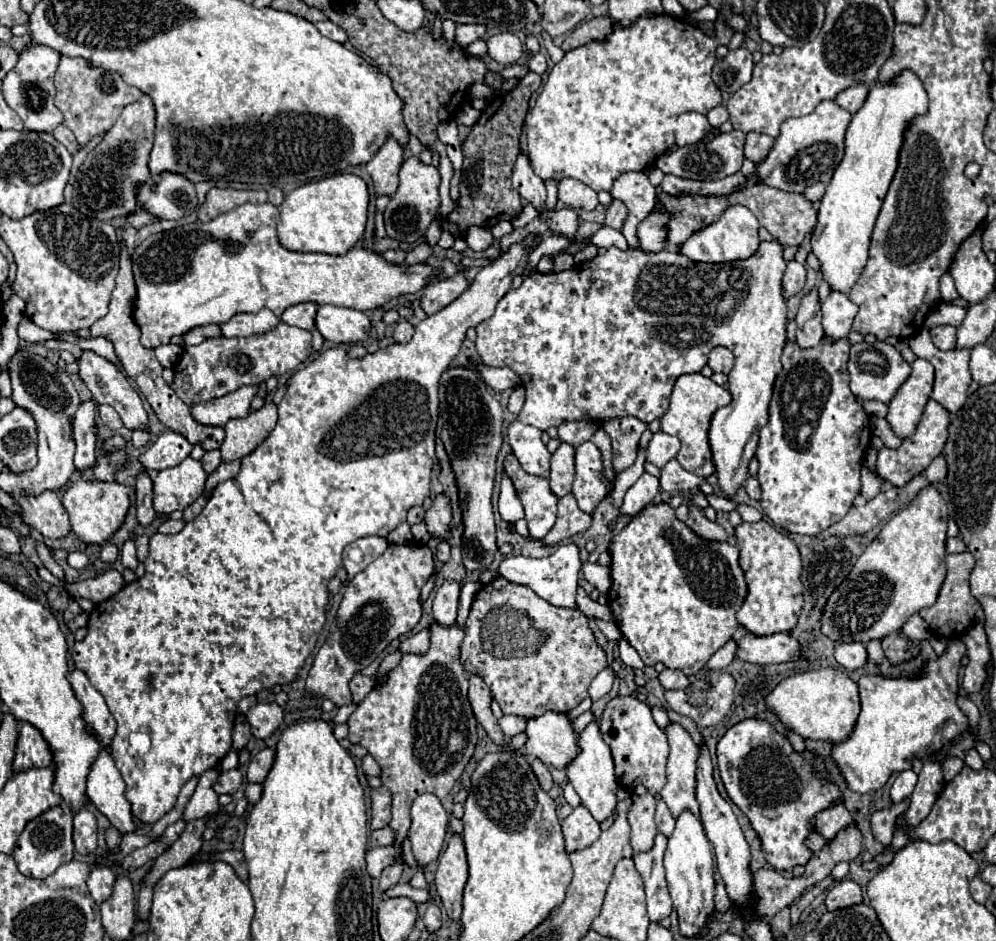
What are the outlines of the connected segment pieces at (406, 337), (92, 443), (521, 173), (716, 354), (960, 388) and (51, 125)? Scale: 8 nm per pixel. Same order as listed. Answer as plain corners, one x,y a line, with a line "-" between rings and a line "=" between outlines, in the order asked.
400,320
400,322
396,324
396,328
394,328
394,336
392,336
392,338
394,338
396,342
404,344
404,342
410,342
412,334
414,334
412,324
410,324
410,322
406,322
406,320
=
94,400
84,402
74,416
74,440
76,440
76,456
74,464
78,470
92,466
92,458
96,458
96,430
94,430
96,404
=
520,154
516,164
514,164
512,186
518,188
520,196
526,198
540,212
540,218
542,218
544,216
544,208
546,208
544,180
534,174
534,170
532,170
532,166
530,166
530,162
528,162
528,158
524,154
=
716,346
710,352
710,356
708,356
708,366
712,368
712,372
730,374
730,370
734,368
734,354
732,354
732,350
728,350
724,346
=
926,328
910,338
910,348
916,356
926,358
936,368
932,400
942,404
950,414
956,414
968,398
968,384
972,380
968,370
970,350
938,350
=
34,44
30,48
24,48
18,64
12,72
8,72
8,76
2,80
4,84
4,98
8,102
8,106
18,112
18,116
22,118
26,130
34,130
34,132
52,132
56,126
62,124
62,114
60,110
54,106
54,72
58,66
60,54
56,50
48,50
46,46

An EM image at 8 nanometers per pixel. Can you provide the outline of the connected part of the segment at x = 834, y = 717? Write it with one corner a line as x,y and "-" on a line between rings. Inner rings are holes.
836,668
810,670
782,680
772,694
768,694
768,706
776,712
786,728
798,732
804,740
810,738
838,744
852,734
860,716
858,684
846,672

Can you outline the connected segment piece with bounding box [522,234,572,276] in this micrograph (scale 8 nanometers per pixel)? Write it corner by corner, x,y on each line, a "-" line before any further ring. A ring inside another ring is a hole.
546,234
546,236
542,238
540,246
530,254
528,264
526,264
524,272
522,272
522,276
524,276
524,274
528,274
528,272
532,272
532,270
536,268
536,264
540,262
540,258
542,258
542,256
554,256
554,254
558,254
560,250
564,250
568,244
572,244
572,238
558,236
558,234

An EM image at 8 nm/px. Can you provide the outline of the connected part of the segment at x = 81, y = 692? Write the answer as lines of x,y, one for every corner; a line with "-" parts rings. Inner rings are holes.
74,670
68,680
78,702
82,704
82,720
86,732
108,748
116,736
116,720
112,718
102,694
90,684
82,670

